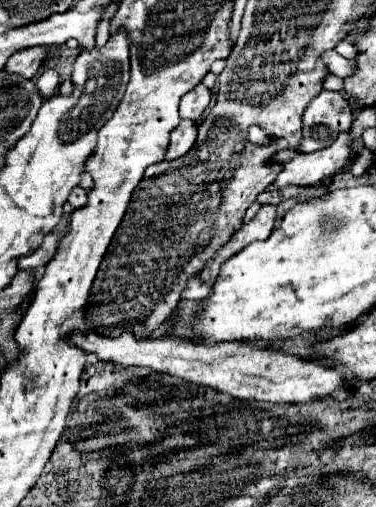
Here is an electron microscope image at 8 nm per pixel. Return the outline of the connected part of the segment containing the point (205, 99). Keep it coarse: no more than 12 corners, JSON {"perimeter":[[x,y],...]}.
{"perimeter":[[203,84],[181,98],[181,118],[197,122],[211,102]]}

